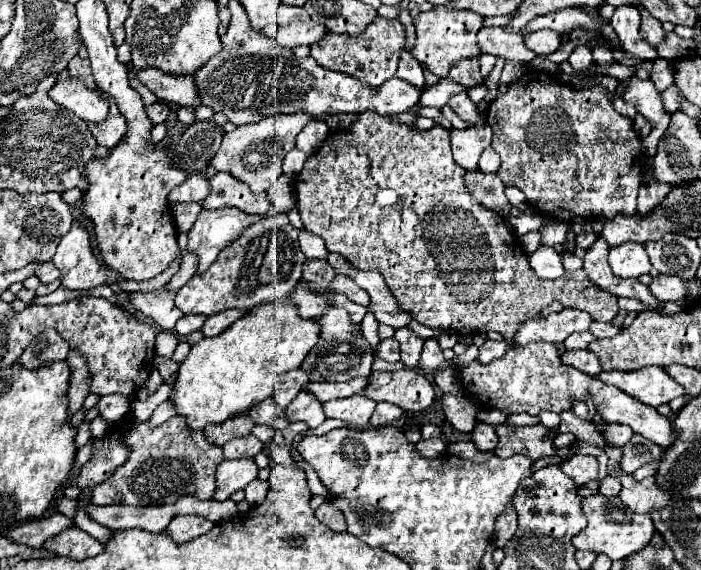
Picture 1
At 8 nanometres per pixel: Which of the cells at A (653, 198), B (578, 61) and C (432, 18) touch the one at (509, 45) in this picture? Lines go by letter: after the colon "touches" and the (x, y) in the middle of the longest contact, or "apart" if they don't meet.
A: apart
B: apart
C: touches (478, 43)

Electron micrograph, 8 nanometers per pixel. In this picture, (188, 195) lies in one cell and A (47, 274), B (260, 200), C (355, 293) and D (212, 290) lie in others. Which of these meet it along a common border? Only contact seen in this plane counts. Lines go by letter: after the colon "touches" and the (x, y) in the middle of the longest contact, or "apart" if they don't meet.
A: apart
B: touches (209, 191)
C: apart
D: apart

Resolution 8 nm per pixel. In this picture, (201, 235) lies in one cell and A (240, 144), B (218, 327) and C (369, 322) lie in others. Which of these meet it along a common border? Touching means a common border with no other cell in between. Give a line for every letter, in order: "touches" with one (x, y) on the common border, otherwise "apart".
A: apart
B: apart
C: apart

